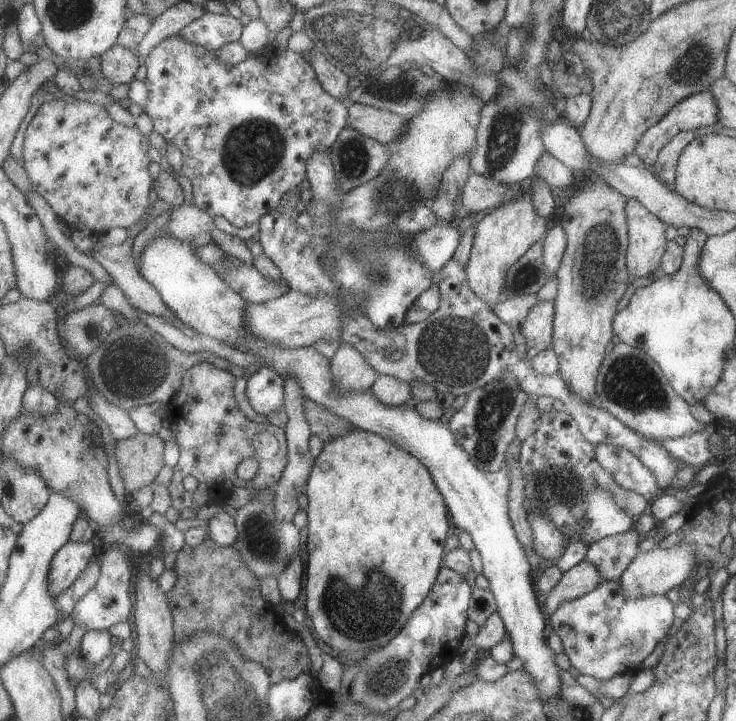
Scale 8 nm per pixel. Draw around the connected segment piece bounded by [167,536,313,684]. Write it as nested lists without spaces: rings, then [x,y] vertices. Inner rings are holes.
[[[209,536],[198,548],[187,544],[174,558],[177,563],[178,581],[167,595],[175,612],[178,642],[204,631],[220,633],[238,644],[248,658],[267,666],[274,684],[311,672],[313,658],[307,642],[292,636],[285,616],[277,611],[276,605],[262,596],[262,579],[251,570],[235,546],[222,546]]]

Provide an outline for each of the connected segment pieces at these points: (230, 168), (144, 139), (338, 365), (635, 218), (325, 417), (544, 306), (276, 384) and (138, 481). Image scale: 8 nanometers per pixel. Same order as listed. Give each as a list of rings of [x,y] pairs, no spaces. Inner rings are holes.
[[[182,34],[166,39],[161,42],[146,59],[148,77],[146,81],[150,89],[150,96],[145,106],[145,112],[153,119],[154,130],[165,136],[170,144],[177,145],[184,154],[184,167],[182,173],[192,182],[194,186],[194,201],[212,216],[224,216],[233,226],[244,228],[261,222],[267,214],[276,210],[284,198],[286,192],[296,189],[306,178],[309,178],[309,160],[318,152],[331,152],[336,146],[340,135],[349,127],[350,103],[336,98],[324,83],[319,79],[315,66],[305,57],[304,52],[296,53],[287,50],[277,54],[272,46],[268,46],[259,56],[251,57],[238,66],[230,66],[222,62],[216,51],[208,47],[190,42]]]
[[[49,95],[40,101],[38,113],[27,128],[23,150],[26,160],[24,165],[35,182],[36,191],[47,200],[58,217],[64,222],[67,222],[74,231],[96,232],[100,230],[105,232],[118,227],[132,229],[144,220],[146,214],[148,215],[150,211],[150,194],[152,194],[152,190],[156,189],[156,181],[152,178],[152,172],[150,172],[150,166],[152,166],[150,148],[152,147],[151,138],[147,134],[144,134],[137,125],[130,127],[126,126],[126,124],[116,122],[112,118],[112,114],[108,112],[106,105],[80,100],[66,102],[64,99]]]
[[[346,342],[333,358],[333,370],[337,387],[345,391],[370,390],[382,375],[357,346]]]
[[[627,199],[625,213],[629,230],[628,272],[631,278],[650,276],[661,266],[668,226],[636,199]]]
[[[305,398],[305,407],[313,433],[325,440],[326,444],[356,428],[354,423],[338,416],[328,407],[318,404],[311,398]]]
[[[551,300],[537,302],[521,324],[520,332],[526,338],[528,360],[553,348],[555,302]]]
[[[266,365],[247,379],[247,396],[257,412],[268,415],[282,407],[286,409],[286,380],[283,374]]]
[[[140,431],[116,445],[118,465],[129,497],[156,482],[166,468],[166,442],[162,436]]]

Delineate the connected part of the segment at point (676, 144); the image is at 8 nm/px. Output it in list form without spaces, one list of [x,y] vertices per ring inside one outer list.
[[[695,130],[680,131],[660,152],[656,164],[652,167],[662,181],[664,181],[671,189],[676,182],[677,164],[680,153],[692,142],[696,137]]]

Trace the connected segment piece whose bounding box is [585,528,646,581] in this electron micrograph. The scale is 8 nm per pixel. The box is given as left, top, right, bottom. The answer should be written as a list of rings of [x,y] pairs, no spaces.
[[[635,528],[607,536],[590,544],[585,559],[598,567],[604,580],[618,580],[640,552],[638,544],[646,540],[645,537],[646,534],[639,533]]]

